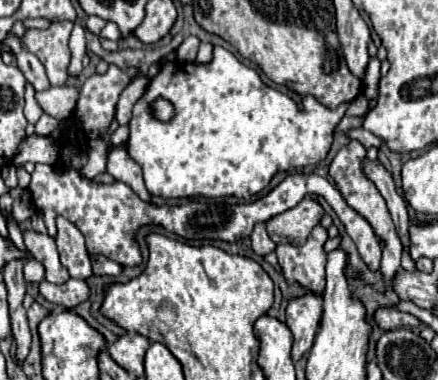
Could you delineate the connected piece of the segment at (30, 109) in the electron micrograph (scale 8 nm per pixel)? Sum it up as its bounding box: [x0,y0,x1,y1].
[24,84,42,124]

